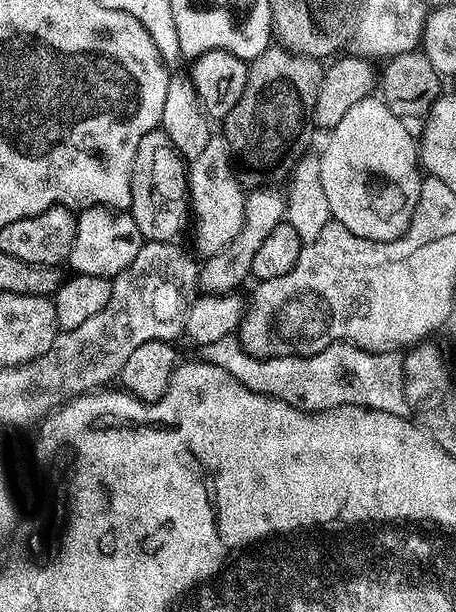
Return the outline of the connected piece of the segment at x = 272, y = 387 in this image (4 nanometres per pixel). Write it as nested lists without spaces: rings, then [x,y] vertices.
[[[236,334],[228,335],[227,337],[219,337],[219,341],[211,341],[211,345],[203,345],[199,348],[200,362],[210,363],[219,369],[224,369],[226,373],[231,373],[231,377],[235,377],[235,381],[239,381],[243,385],[247,385],[247,389],[251,389],[260,395],[272,395],[274,399],[289,403],[293,407],[298,407],[301,411],[316,411],[318,408],[327,407],[370,407],[376,411],[383,413],[391,413],[400,419],[409,419],[414,414],[413,406],[407,401],[407,393],[405,392],[405,364],[402,356],[396,351],[365,351],[363,348],[354,345],[352,342],[346,341],[343,343],[331,343],[327,349],[323,349],[314,355],[299,356],[292,355],[291,357],[283,357],[282,359],[256,359],[251,357],[241,347],[240,338]]]

